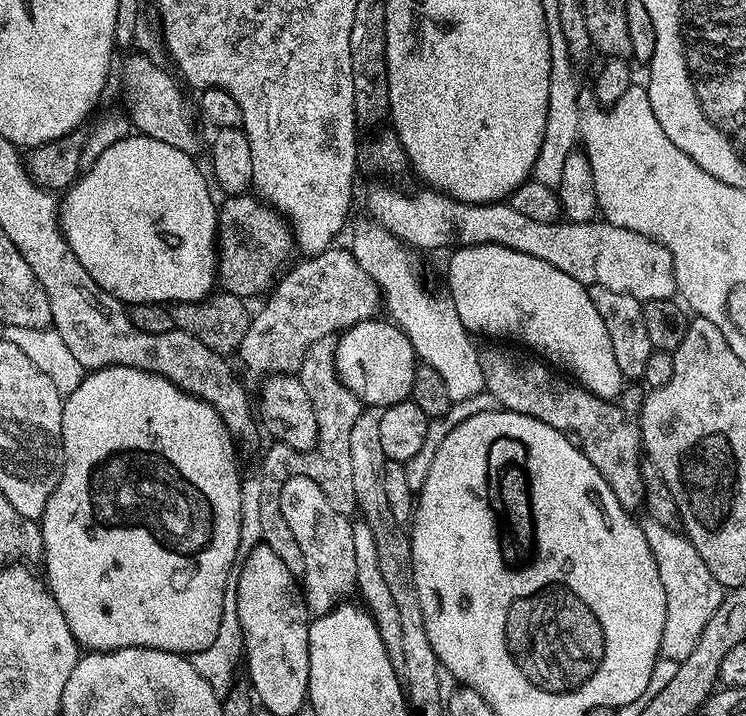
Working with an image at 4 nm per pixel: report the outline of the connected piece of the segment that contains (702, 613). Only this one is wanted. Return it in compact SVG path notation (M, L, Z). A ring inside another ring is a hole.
M649 519L643 521L642 527L650 554L654 554L658 566L658 578L662 578L662 590L666 590L666 626L662 626L660 655L666 659L685 660L694 654L694 646L698 646L698 638L702 630L706 630L706 622L714 618L714 610L723 602L726 590L718 578L706 570L706 562L702 562L698 550L694 550L683 531Z

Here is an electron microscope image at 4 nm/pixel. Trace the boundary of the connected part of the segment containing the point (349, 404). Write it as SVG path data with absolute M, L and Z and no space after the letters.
M335 335L318 338L318 342L314 342L314 346L310 346L310 350L306 350L298 373L306 394L310 394L310 406L314 406L314 418L318 418L316 447L311 452L301 452L294 455L292 449L287 448L285 444L273 443L271 445L272 448L265 450L264 461L260 464L261 470L264 471L264 476L261 475L259 477L260 526L258 536L263 543L270 546L270 550L274 550L274 554L278 554L278 558L282 558L282 562L286 562L286 570L290 570L290 574L297 578L303 577L306 570L306 562L302 562L302 546L298 546L294 533L290 531L290 526L280 509L280 491L284 483L294 475L294 472L297 476L314 478L314 482L318 482L318 486L322 486L322 494L326 494L326 498L330 502L330 506L334 506L334 510L345 514L352 514L352 512L355 513L357 511L356 499L354 498L354 477L350 471L350 429L354 427L354 422L360 417L362 405L360 399L354 394L350 394L350 390L346 390L346 386L338 378L336 342L337 337Z

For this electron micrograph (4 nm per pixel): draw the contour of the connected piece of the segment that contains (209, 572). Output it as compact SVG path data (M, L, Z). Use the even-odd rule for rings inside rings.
M110 366L89 371L78 390L63 397L63 401L64 473L54 494L50 494L50 502L46 502L46 510L38 523L44 539L42 565L44 564L46 587L52 593L54 602L58 602L58 610L62 610L62 618L66 618L66 626L70 626L70 634L74 634L81 649L94 652L113 652L119 648L153 648L191 654L206 650L206 646L210 646L210 642L218 638L218 626L222 622L224 609L224 592L230 587L230 577L238 564L244 486L240 464L236 461L238 446L226 422L222 422L214 406L184 392L157 372L147 372L130 366Z

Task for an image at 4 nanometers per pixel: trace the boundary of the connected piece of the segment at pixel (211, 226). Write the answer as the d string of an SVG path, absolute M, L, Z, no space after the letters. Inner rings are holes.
M131 134L116 142L114 146L106 147L106 150L99 155L98 160L87 168L71 188L63 193L64 200L62 196L58 207L60 210L60 228L64 232L66 242L74 250L78 262L82 262L82 266L86 266L90 278L94 278L94 282L103 292L110 293L121 304L127 306L129 304L150 302L151 304L171 306L182 302L200 300L213 291L214 285L217 283L216 210L218 204L215 199L212 201L213 189L210 187L206 176L206 181L204 181L204 176L200 173L200 168L195 164L196 162L193 156L178 150L174 146L166 146L166 142L158 142L149 136Z

